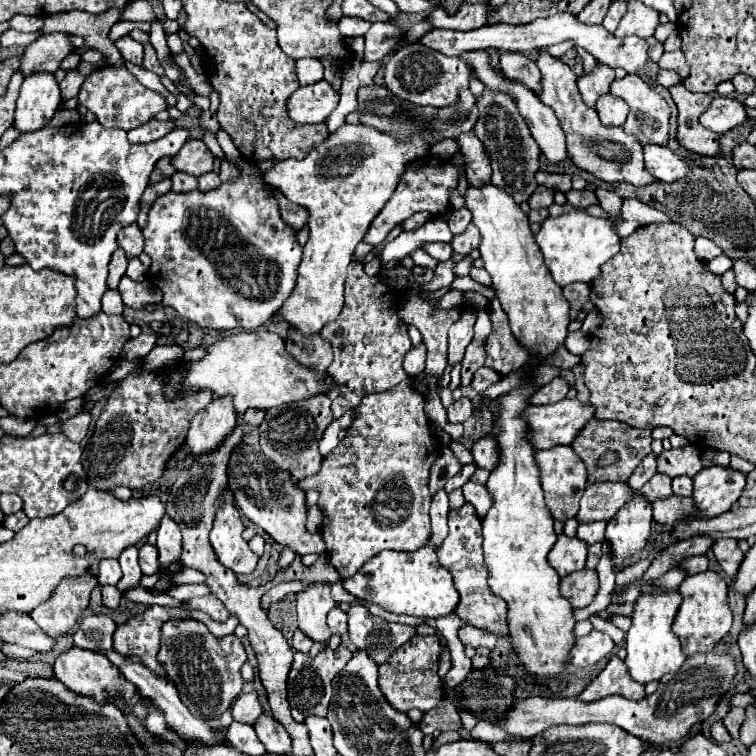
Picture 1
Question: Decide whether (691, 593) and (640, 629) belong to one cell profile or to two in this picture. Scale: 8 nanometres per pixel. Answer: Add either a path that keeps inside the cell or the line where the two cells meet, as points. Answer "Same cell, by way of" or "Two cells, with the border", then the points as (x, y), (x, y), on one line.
Two cells, with the border (679, 589), (682, 594), (682, 604), (672, 623), (672, 631), (677, 635), (687, 656)

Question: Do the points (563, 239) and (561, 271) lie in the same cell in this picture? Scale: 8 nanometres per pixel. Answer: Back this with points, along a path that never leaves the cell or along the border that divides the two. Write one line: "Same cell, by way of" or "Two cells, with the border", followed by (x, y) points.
Same cell, by way of (561, 255), (559, 266)

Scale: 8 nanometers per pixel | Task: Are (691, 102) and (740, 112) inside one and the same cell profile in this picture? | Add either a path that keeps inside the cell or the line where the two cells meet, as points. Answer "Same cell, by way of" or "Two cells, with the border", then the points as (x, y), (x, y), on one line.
Two cells, with the border (713, 99), (708, 109), (700, 115), (700, 123), (706, 129), (719, 133), (721, 136)

